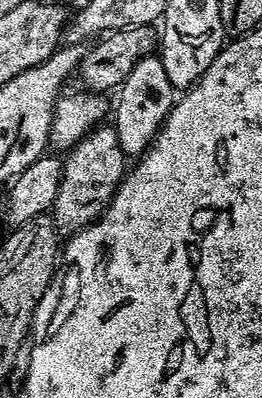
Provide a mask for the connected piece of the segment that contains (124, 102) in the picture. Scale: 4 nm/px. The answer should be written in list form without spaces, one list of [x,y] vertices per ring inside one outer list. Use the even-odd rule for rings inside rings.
[[[153,55],[146,59],[139,60],[131,69],[130,75],[128,75],[122,85],[119,86],[116,95],[118,95],[118,99],[116,105],[114,101],[112,109],[112,126],[118,135],[119,146],[122,147],[126,157],[132,157],[132,155],[134,155],[133,157],[143,156],[152,142],[155,141],[160,127],[163,125],[165,119],[169,115],[169,111],[176,102],[176,90],[171,85],[170,79],[168,79],[166,70],[164,70],[164,65],[159,56]]]

